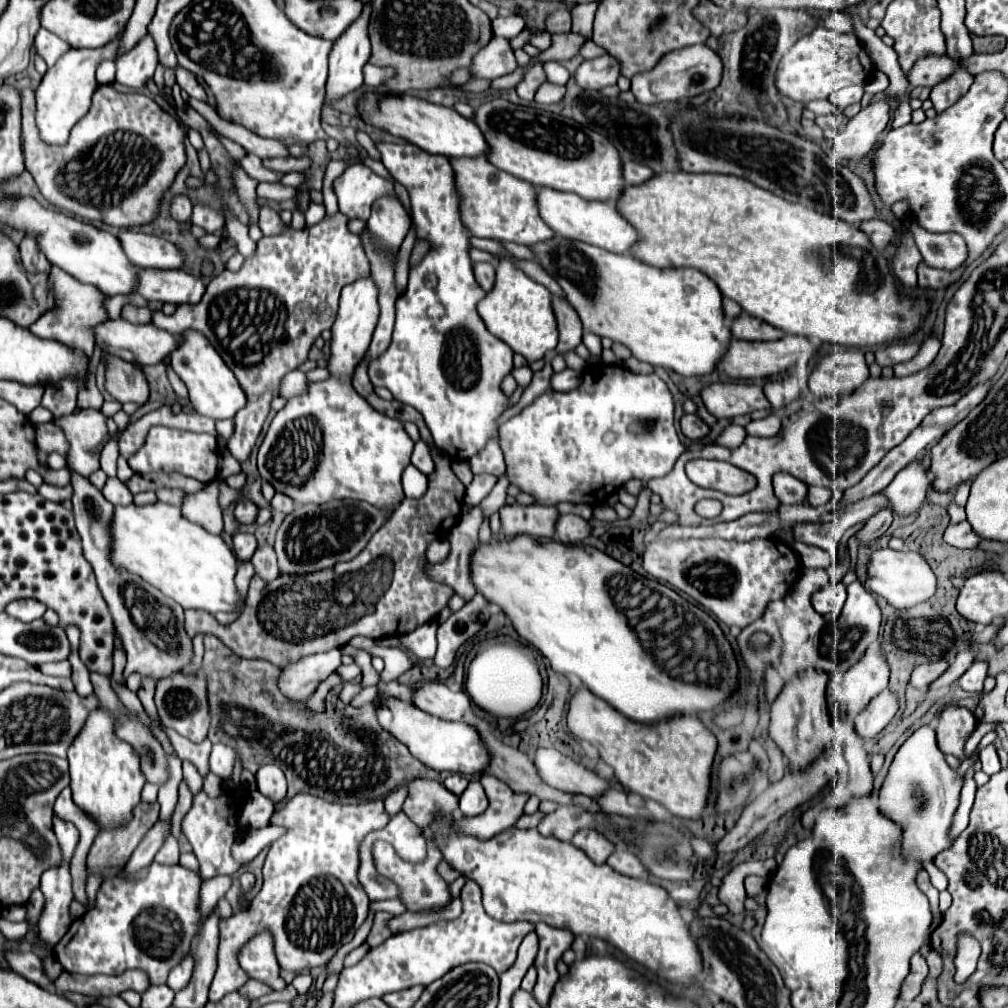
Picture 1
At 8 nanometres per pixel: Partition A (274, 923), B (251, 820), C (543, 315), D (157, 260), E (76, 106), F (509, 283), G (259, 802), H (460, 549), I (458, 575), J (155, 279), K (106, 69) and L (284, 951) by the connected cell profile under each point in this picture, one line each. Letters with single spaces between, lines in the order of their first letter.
A L
B G
C F
D
E
H I
J
K

